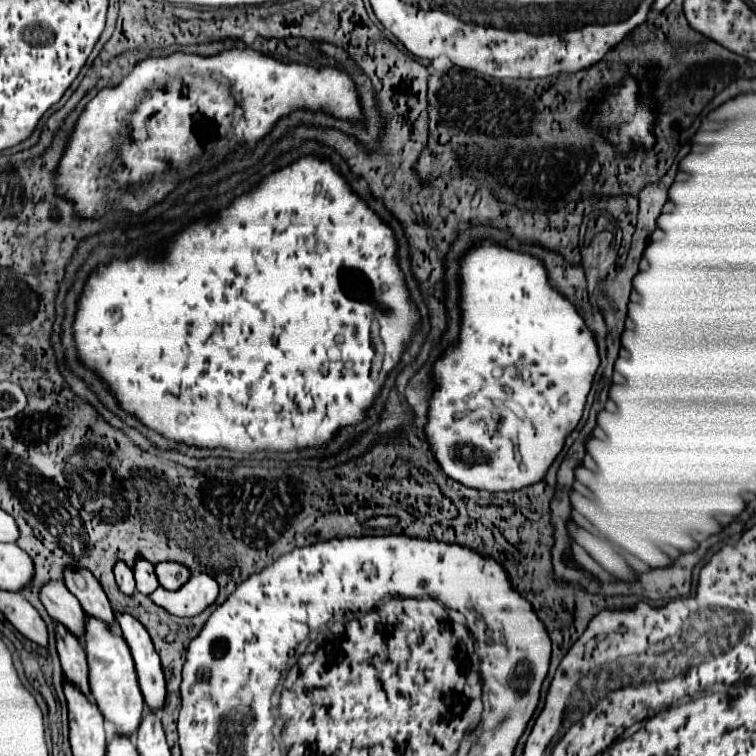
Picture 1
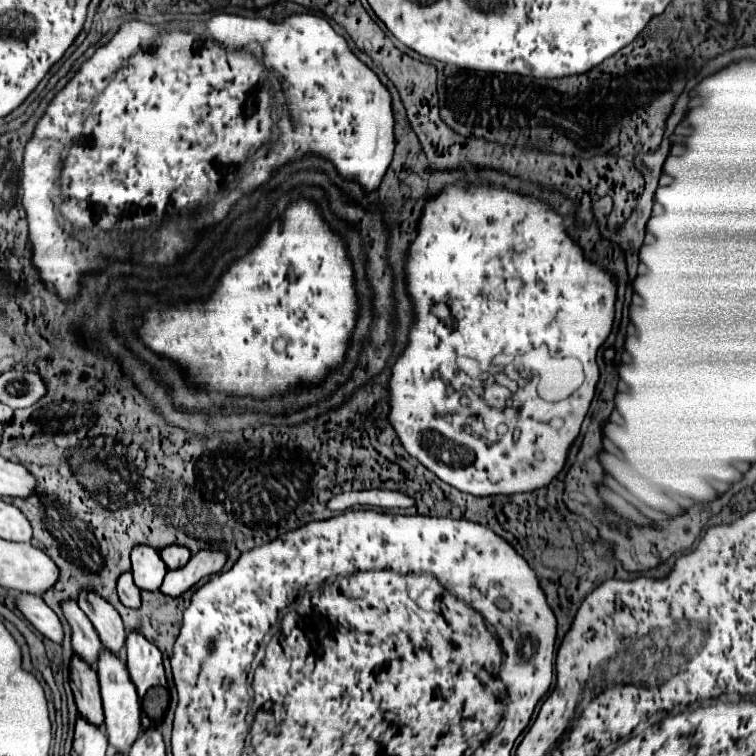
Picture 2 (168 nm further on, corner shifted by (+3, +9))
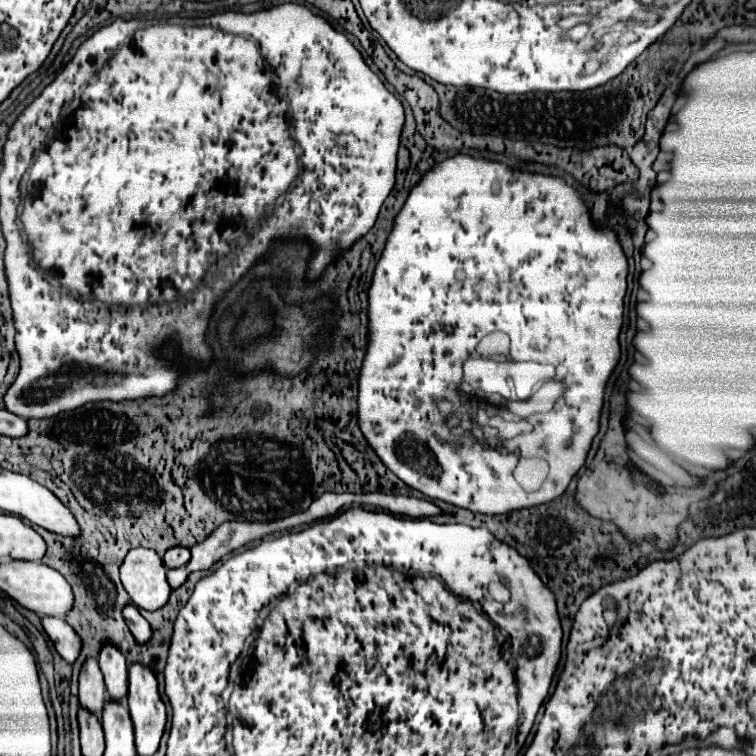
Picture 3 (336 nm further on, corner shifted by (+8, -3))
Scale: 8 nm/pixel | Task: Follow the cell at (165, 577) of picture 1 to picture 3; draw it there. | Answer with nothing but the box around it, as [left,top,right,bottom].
[164,546,190,568]

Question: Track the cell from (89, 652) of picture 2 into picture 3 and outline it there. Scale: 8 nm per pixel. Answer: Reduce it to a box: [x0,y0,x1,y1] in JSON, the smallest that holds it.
[78,660,106,718]

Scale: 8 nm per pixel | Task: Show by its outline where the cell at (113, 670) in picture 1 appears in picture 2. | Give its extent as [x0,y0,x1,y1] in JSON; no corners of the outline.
[97,648,141,754]

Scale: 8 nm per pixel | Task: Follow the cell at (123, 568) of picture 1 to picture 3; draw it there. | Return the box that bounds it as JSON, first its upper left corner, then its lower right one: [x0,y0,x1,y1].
[124,606,152,644]

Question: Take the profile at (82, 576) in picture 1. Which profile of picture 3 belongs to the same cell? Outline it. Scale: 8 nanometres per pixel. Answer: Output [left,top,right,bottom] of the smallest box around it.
[100,648,128,702]

